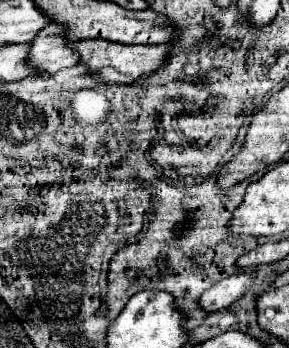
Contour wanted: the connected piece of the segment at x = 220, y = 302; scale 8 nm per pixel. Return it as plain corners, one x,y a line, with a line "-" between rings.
247,273
231,275
227,279
211,285
211,289
203,291
203,295
199,297
199,307
207,313
225,309
231,303
235,303
251,283
253,283
253,275
247,275

